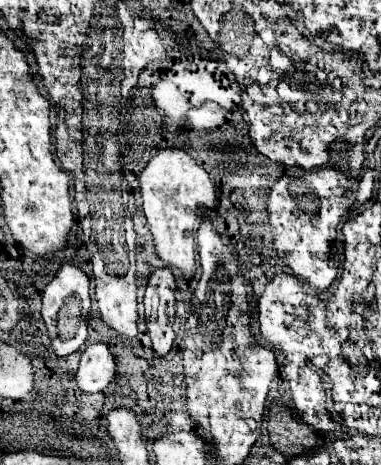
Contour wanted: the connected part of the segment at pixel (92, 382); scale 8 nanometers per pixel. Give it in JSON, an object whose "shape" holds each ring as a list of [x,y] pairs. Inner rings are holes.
{"shape":[[[90,344],[82,352],[76,382],[82,392],[102,392],[116,376],[116,356],[106,344]]]}

